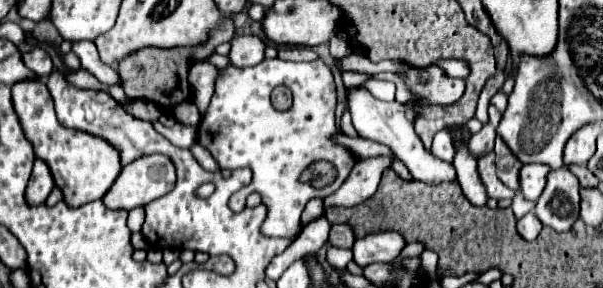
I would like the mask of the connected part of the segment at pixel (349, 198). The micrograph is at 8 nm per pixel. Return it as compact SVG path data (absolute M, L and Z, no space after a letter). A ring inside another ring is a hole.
M379 155L357 161L345 183L333 195L325 197L325 207L329 205L353 207L357 203L363 203L373 195L373 189L377 189L383 169L391 167L395 161L397 161L395 155Z

